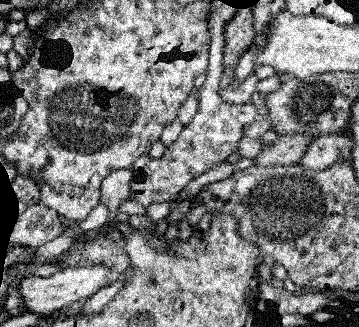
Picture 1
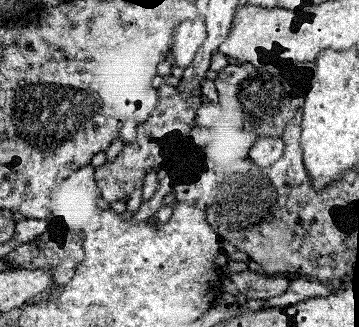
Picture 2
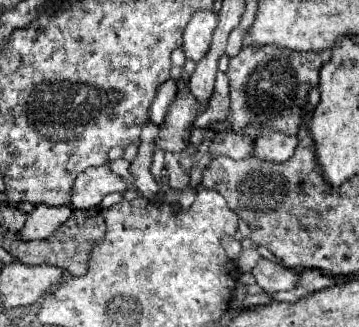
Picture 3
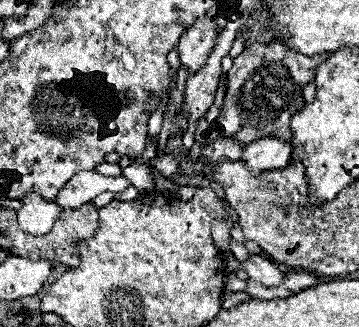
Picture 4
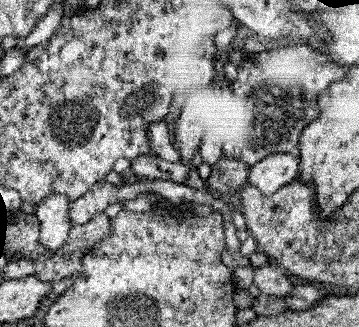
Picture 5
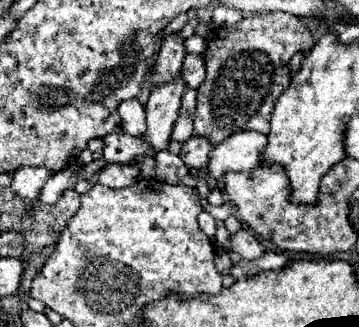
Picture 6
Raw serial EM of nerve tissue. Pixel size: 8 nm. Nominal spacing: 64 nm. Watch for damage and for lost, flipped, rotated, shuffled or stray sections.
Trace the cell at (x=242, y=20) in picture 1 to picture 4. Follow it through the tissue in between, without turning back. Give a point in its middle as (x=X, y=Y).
(x=195, y=49)

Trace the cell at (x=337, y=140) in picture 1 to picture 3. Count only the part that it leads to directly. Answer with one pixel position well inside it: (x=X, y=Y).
(x=273, y=148)

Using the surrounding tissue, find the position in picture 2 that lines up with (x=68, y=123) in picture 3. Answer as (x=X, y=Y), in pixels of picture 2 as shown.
(x=55, y=127)

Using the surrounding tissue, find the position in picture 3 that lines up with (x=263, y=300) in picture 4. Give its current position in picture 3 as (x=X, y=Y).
(x=270, y=302)

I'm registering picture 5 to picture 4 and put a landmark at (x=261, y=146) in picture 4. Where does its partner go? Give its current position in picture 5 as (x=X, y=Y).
(x=275, y=157)

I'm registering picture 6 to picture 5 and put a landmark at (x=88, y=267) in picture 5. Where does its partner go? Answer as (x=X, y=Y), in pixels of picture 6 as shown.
(x=69, y=242)

